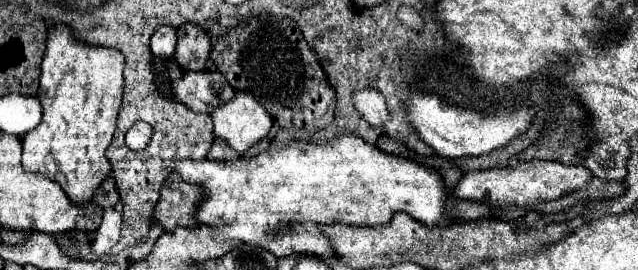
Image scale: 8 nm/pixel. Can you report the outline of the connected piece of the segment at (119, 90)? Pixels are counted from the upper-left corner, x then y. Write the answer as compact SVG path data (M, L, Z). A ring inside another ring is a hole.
M54 25L46 39L46 53L42 61L38 99L42 105L42 121L32 129L22 145L22 165L28 171L38 171L48 179L60 183L72 203L86 203L92 199L94 189L110 175L110 163L106 159L106 147L112 141L116 115L124 93L124 55L118 49L104 49L80 43L66 25Z

